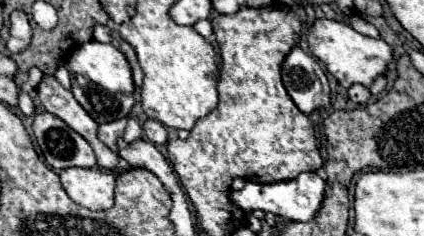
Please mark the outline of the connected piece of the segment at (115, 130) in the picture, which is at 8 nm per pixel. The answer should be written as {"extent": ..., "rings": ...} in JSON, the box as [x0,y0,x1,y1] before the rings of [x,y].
{"extent":[97,117,127,151],"rings":[[[125,117],[125,119],[111,121],[111,123],[103,123],[103,125],[99,125],[99,129],[97,129],[97,137],[99,137],[107,147],[111,147],[113,151],[117,151],[115,141],[117,141],[117,137],[123,135],[125,123],[127,123],[127,117]]]}

